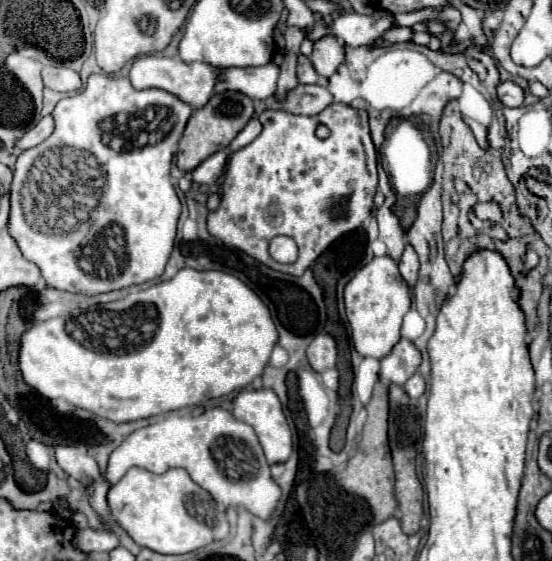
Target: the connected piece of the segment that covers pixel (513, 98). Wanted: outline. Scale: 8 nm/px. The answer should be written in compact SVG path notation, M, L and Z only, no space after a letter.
M504 81L496 87L496 95L498 95L498 101L504 103L506 107L522 107L522 101L524 101L524 91L512 83L512 81Z

